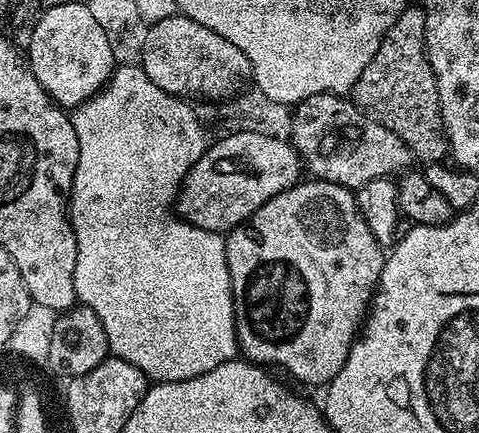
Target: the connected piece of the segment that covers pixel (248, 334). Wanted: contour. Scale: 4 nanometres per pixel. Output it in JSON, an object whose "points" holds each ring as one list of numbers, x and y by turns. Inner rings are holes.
{"points":[[316,178,302,179,295,186,275,194,255,212,250,220,240,224,238,228,225,236,227,250,227,268,231,274,231,290,233,291,233,309,235,310,235,326,237,327,237,347,244,359,262,366,278,364,286,368,297,380,305,384,328,385,330,380,343,370,343,362,347,362,347,354,351,350,365,322,373,293,381,277,385,265,386,253,383,246,371,234,371,226,367,226,365,216,359,210,356,195,350,189,339,186,335,182,327,182]]}

